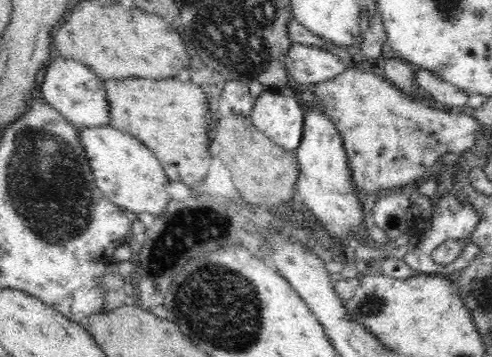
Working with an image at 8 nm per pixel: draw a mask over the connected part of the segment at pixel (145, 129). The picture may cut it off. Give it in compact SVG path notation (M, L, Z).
M172 77L168 79L108 79L103 82L109 105L109 125L139 139L158 158L170 179L182 181L194 193L203 182L211 161L216 159L212 143L209 142L212 140L208 138L208 122L211 121L209 114L213 105L206 99L204 91L194 83L182 83Z

